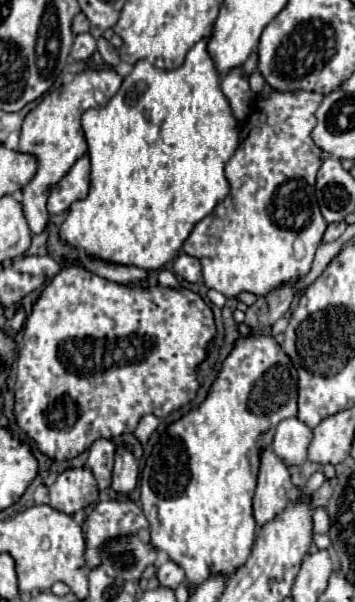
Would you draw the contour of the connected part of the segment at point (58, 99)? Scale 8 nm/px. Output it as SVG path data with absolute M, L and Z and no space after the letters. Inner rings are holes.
M86 70L82 74L76 74L72 82L44 96L42 102L24 118L18 152L32 154L38 160L38 170L34 178L22 188L22 210L24 210L24 216L28 220L32 234L40 234L46 228L46 222L50 216L46 210L46 200L48 200L52 186L56 186L56 182L60 182L60 178L70 170L70 166L78 158L82 158L88 150L84 130L82 130L84 110L100 106L94 98L96 92L102 92L104 100L108 102L118 92L120 82L122 78L114 70L102 70L102 72Z

